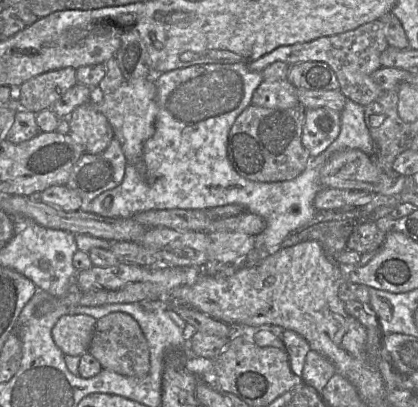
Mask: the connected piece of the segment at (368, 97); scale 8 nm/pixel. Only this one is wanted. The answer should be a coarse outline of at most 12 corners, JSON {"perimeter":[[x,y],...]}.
{"perimeter":[[380,19],[340,34],[280,46],[247,63],[262,72],[325,62],[340,91],[367,106],[389,46]]}

